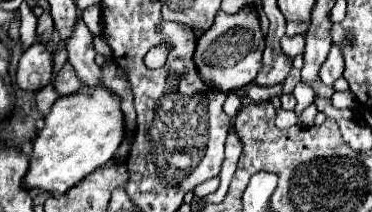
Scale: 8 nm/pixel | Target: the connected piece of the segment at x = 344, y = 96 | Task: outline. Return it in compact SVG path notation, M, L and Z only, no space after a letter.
M350 89L345 91L334 91L331 101L333 106L337 109L352 109L356 104L355 97Z

